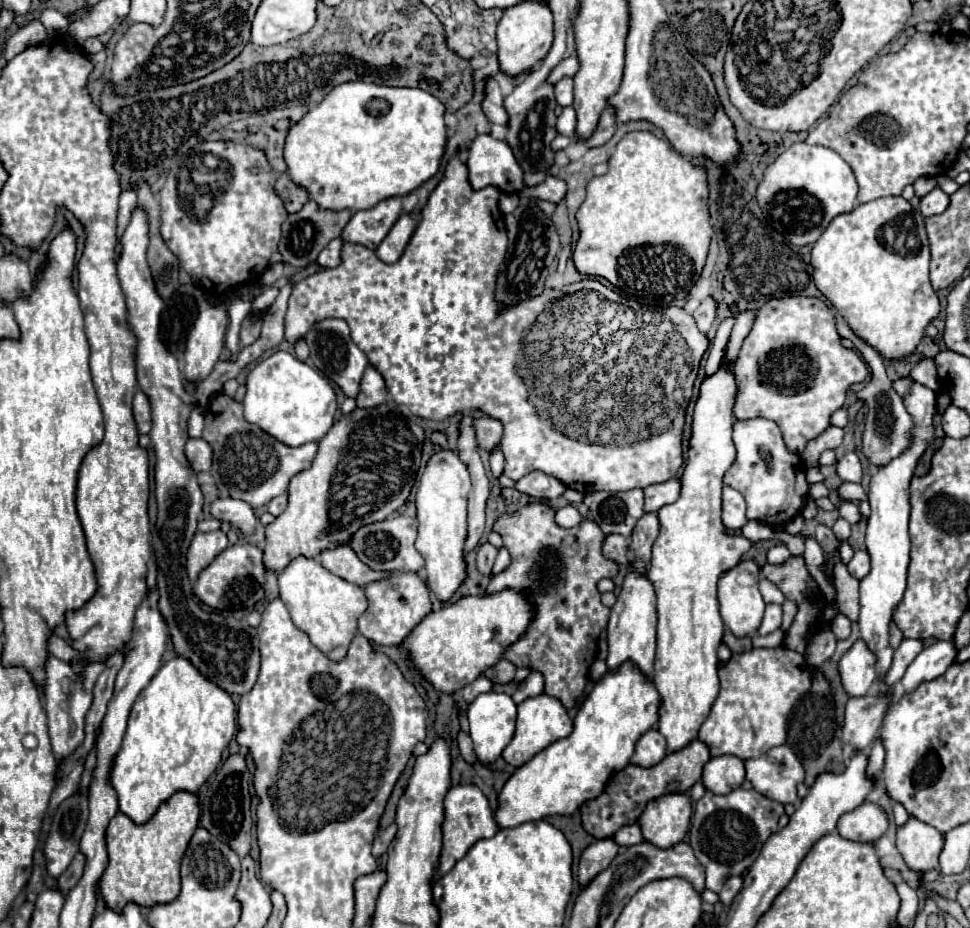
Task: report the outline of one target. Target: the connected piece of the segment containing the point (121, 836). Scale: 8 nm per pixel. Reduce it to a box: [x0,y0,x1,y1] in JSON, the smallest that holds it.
[99,791,199,911]

